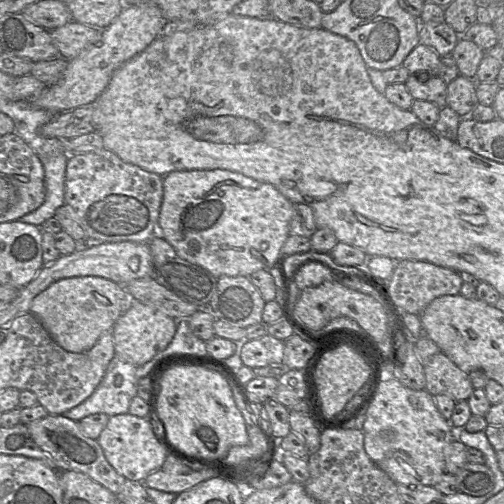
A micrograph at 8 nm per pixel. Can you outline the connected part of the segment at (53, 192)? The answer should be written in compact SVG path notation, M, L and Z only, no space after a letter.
M66 152L50 157L49 159L40 159L45 172L45 188L46 188L45 200L38 209L29 214L24 215L17 221L41 227L46 220L54 217L55 211L59 207L65 204L65 174L69 156L70 154Z

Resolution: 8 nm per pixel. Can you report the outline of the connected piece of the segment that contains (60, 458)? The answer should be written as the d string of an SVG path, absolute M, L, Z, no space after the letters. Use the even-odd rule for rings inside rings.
M47 415L46 417L27 424L28 430L37 446L48 453L53 459L56 471L77 471L88 475L115 495L123 491L127 480L120 475L107 461L98 440L86 436L79 422L64 415Z

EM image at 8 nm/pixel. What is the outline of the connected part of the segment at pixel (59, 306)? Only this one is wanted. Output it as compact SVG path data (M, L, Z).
M97 276L71 277L54 282L38 294L32 300L30 313L62 349L82 353L90 350L102 334L112 330L132 301L125 287L111 280Z

